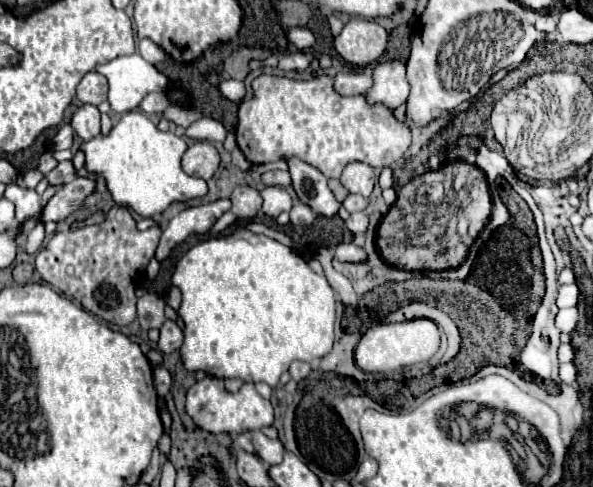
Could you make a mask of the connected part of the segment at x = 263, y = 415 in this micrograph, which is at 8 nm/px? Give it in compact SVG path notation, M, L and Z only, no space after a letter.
M203 377L187 391L185 409L199 429L203 429L207 433L215 433L215 435L217 433L229 433L229 435L253 433L265 425L273 425L273 419L275 419L271 401L257 395L257 391L251 383L245 383L237 393L229 393L223 387L223 381L219 381L215 377Z

